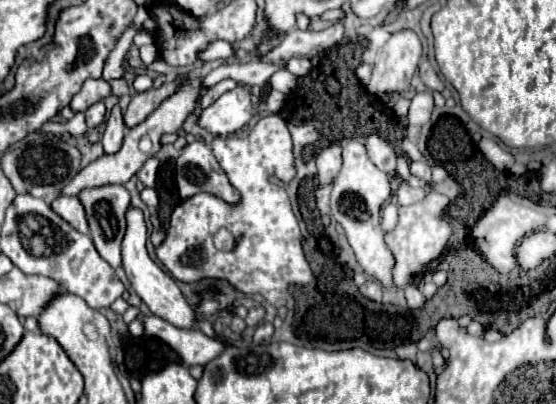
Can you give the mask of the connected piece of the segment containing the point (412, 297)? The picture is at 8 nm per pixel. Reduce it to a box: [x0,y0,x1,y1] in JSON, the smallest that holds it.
[405,284,425,308]

